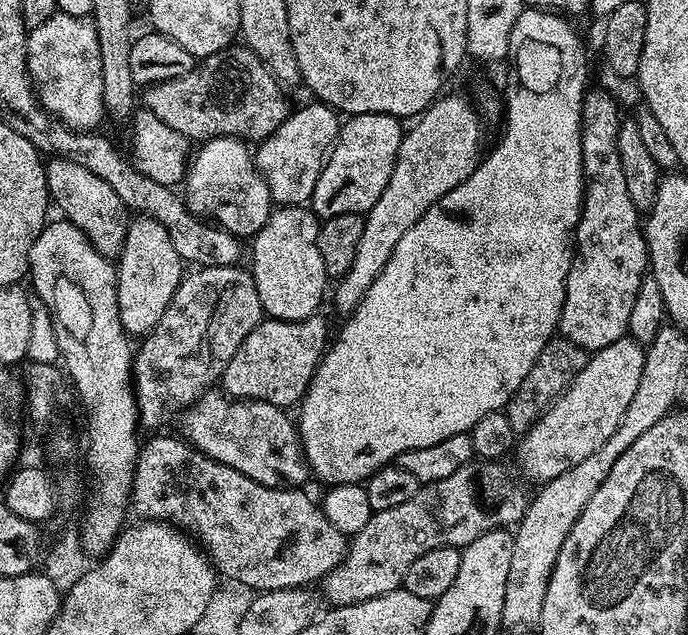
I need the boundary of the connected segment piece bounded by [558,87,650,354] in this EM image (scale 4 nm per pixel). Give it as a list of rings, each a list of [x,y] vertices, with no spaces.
[[[594,88],[584,98],[584,123],[580,125],[584,155],[584,205],[580,211],[580,221],[576,223],[574,255],[570,274],[566,278],[564,305],[558,325],[559,335],[574,342],[574,346],[582,346],[589,354],[602,350],[628,335],[630,308],[634,305],[640,283],[650,268],[642,216],[634,202],[630,202],[630,193],[626,191],[626,174],[622,174],[622,158],[616,149],[622,119],[620,108],[610,93]]]

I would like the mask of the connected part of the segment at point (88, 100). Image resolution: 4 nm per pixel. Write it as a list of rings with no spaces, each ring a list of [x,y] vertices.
[[[57,12],[42,26],[28,32],[28,75],[37,91],[41,105],[61,124],[77,130],[95,129],[95,124],[106,116],[102,98],[102,54],[98,46],[95,21],[91,17]]]

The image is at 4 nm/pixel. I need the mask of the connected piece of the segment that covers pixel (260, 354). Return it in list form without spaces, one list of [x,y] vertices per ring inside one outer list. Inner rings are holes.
[[[323,315],[308,316],[304,320],[273,320],[265,318],[246,335],[246,340],[238,347],[237,353],[230,359],[222,377],[222,388],[229,397],[238,400],[261,400],[285,410],[299,405],[310,386],[312,376],[320,364],[329,343],[328,324]]]

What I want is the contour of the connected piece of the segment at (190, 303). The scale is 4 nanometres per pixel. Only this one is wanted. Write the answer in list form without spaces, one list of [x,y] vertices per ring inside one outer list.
[[[200,266],[181,279],[180,285],[174,290],[174,298],[170,306],[162,314],[155,328],[148,333],[141,348],[134,352],[134,391],[136,407],[140,409],[139,423],[152,430],[160,430],[172,415],[183,413],[192,407],[205,392],[213,386],[208,383],[208,356],[204,356],[204,348],[200,348],[200,340],[204,340],[204,328],[208,328],[208,316],[212,316],[212,304],[216,304],[216,296],[228,288],[235,280],[234,266]]]

